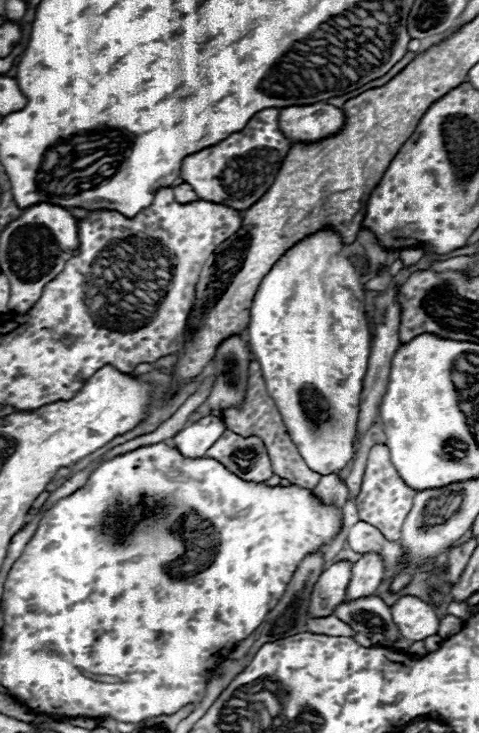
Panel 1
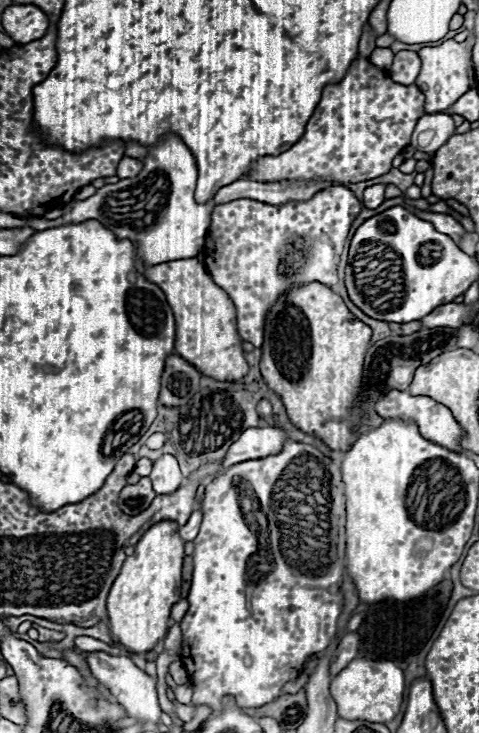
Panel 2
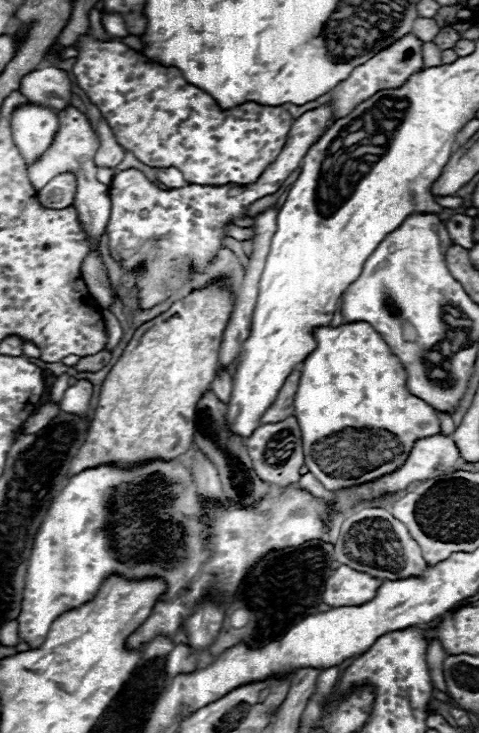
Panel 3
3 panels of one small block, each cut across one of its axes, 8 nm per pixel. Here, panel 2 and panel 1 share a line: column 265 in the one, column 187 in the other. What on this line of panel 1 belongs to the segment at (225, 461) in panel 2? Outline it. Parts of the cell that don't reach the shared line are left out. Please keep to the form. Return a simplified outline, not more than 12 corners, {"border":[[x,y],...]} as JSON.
{"border":[[216,416],[200,418],[172,438],[188,458],[200,458],[222,436]]}

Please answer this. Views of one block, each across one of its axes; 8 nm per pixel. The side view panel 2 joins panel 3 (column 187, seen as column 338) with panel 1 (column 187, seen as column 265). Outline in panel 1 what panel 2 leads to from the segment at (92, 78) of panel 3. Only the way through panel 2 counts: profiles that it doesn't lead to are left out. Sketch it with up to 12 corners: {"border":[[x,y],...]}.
{"border":[[278,110],[186,156],[200,200],[246,212],[290,148]]}

